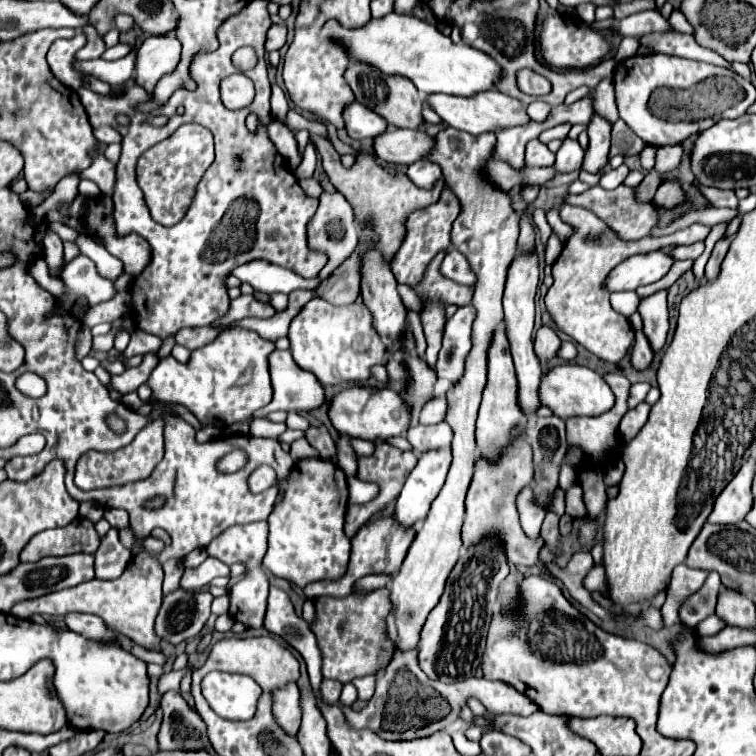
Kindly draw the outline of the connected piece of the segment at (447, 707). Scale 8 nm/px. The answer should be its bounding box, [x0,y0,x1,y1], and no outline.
[343,647,539,741]

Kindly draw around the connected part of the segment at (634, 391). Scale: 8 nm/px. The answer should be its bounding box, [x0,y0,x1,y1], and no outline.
[627,383,651,409]

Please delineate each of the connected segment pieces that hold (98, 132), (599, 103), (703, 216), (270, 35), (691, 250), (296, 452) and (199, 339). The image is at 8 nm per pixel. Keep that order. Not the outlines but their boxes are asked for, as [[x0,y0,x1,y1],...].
[[93,125,121,145],[593,79,619,123],[665,207,737,233],[265,25,287,53],[671,241,705,259],[291,439,319,461],[175,325,219,351]]

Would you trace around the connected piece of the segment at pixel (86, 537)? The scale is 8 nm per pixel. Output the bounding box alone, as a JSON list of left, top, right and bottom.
[19,517,99,561]

